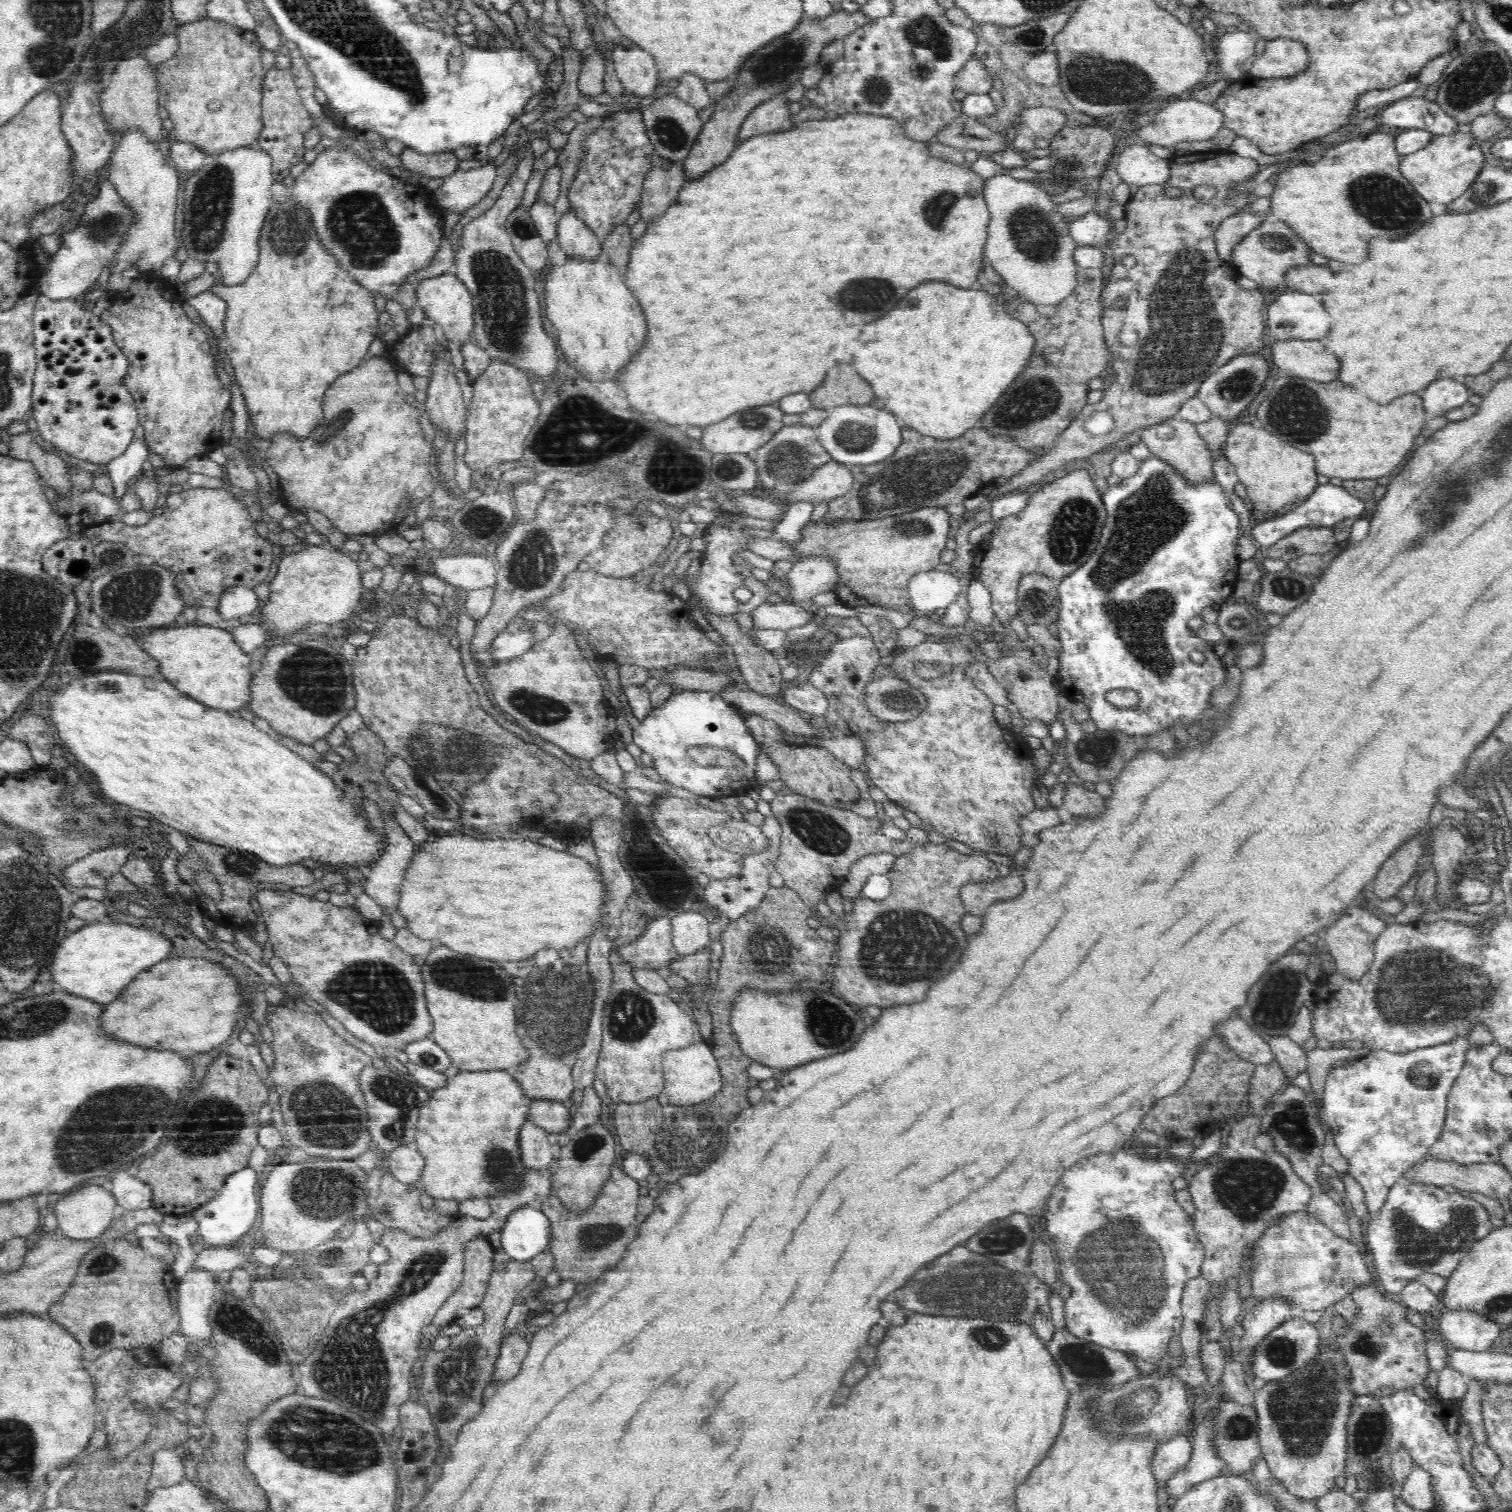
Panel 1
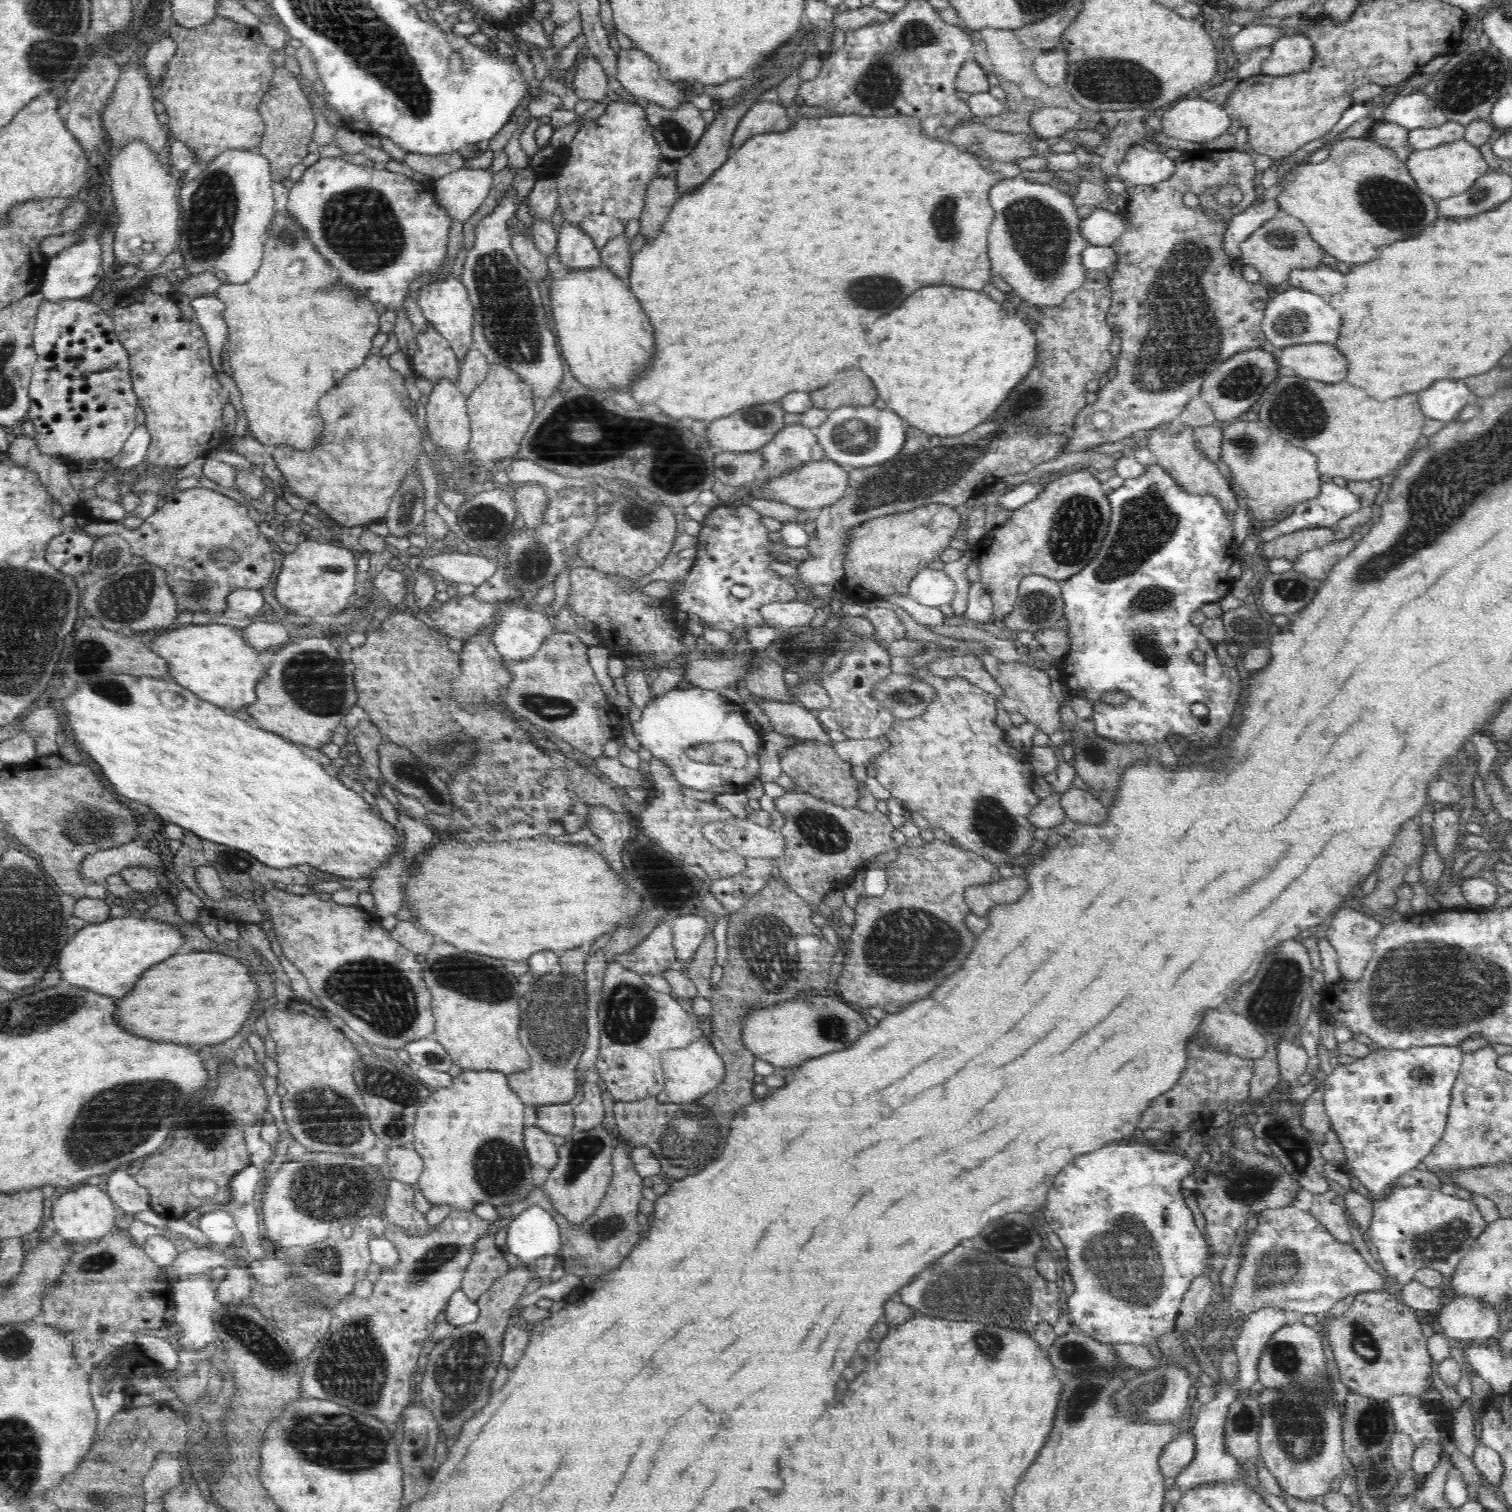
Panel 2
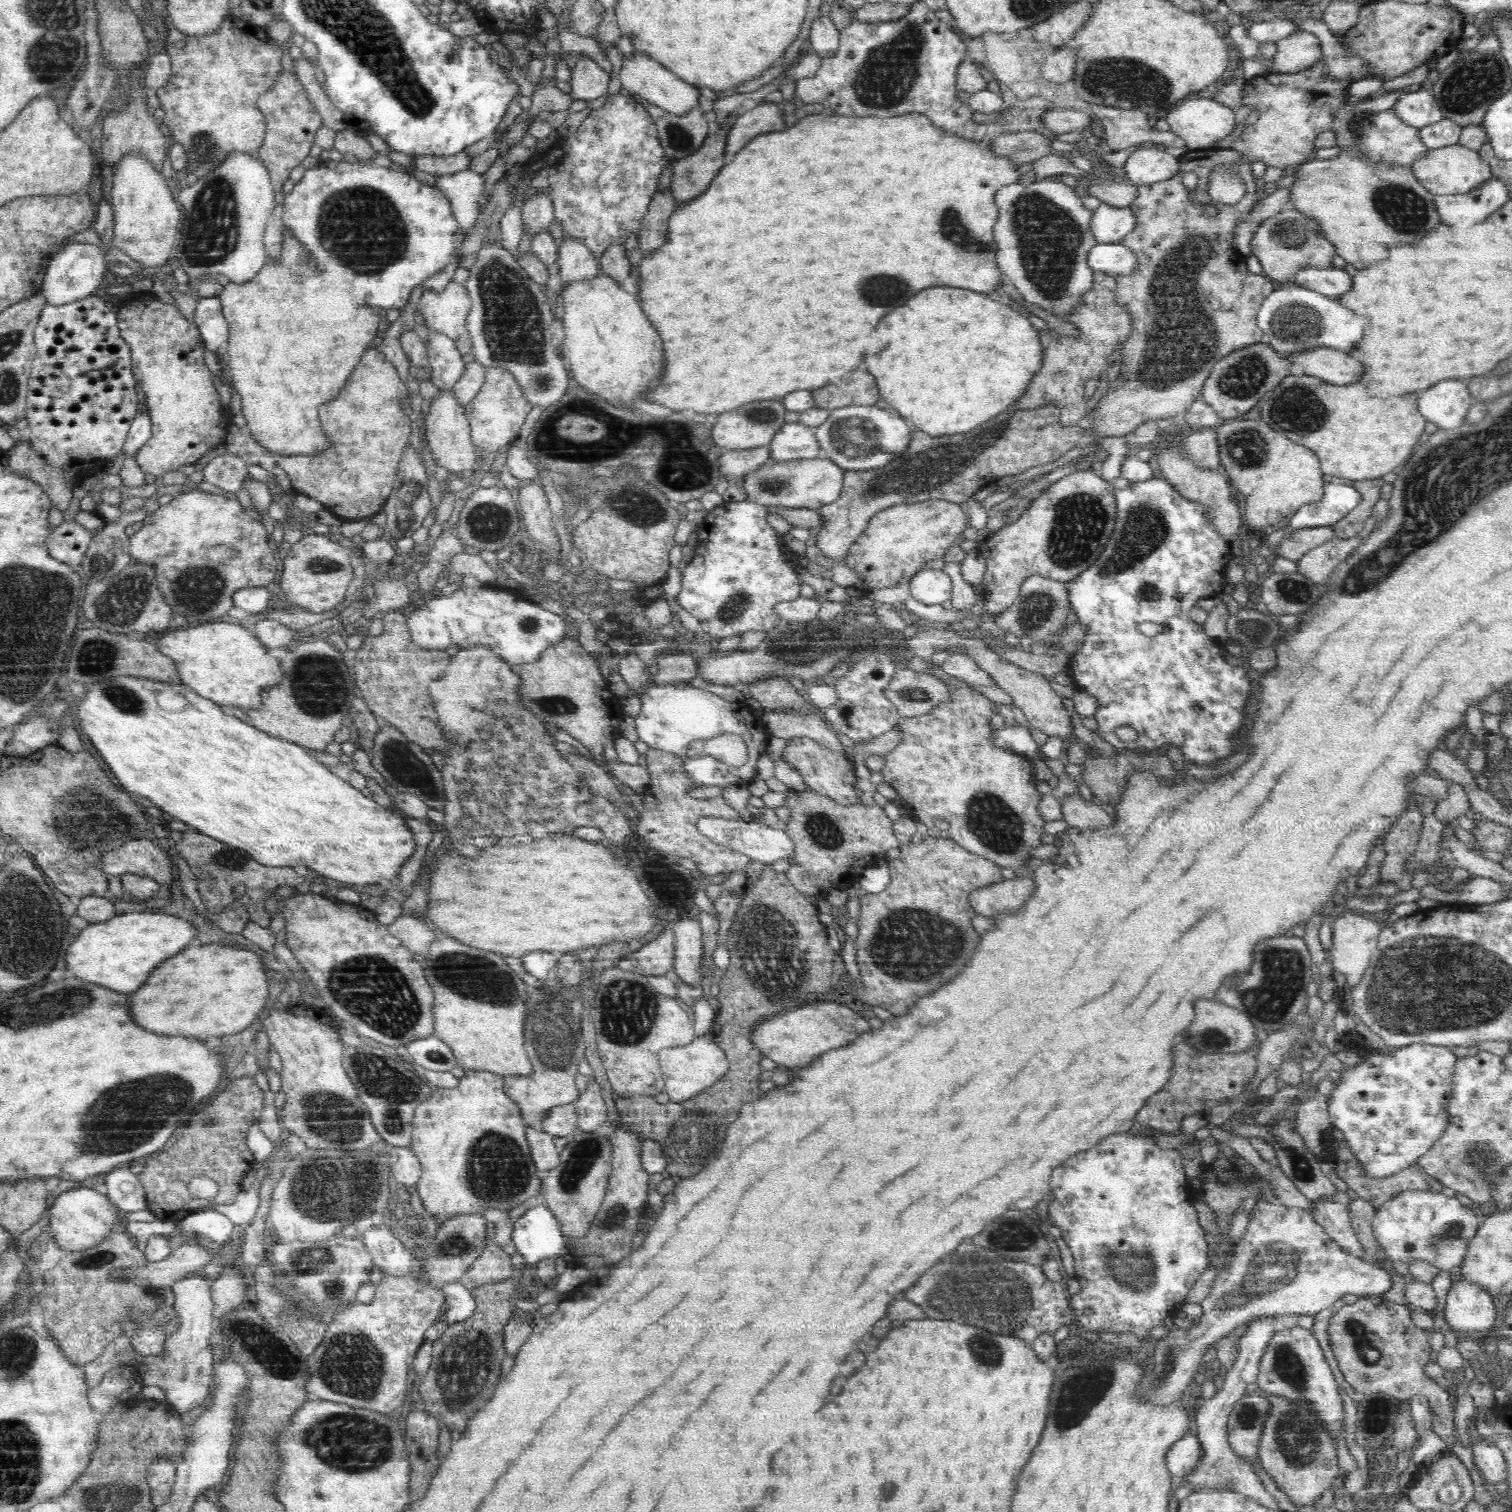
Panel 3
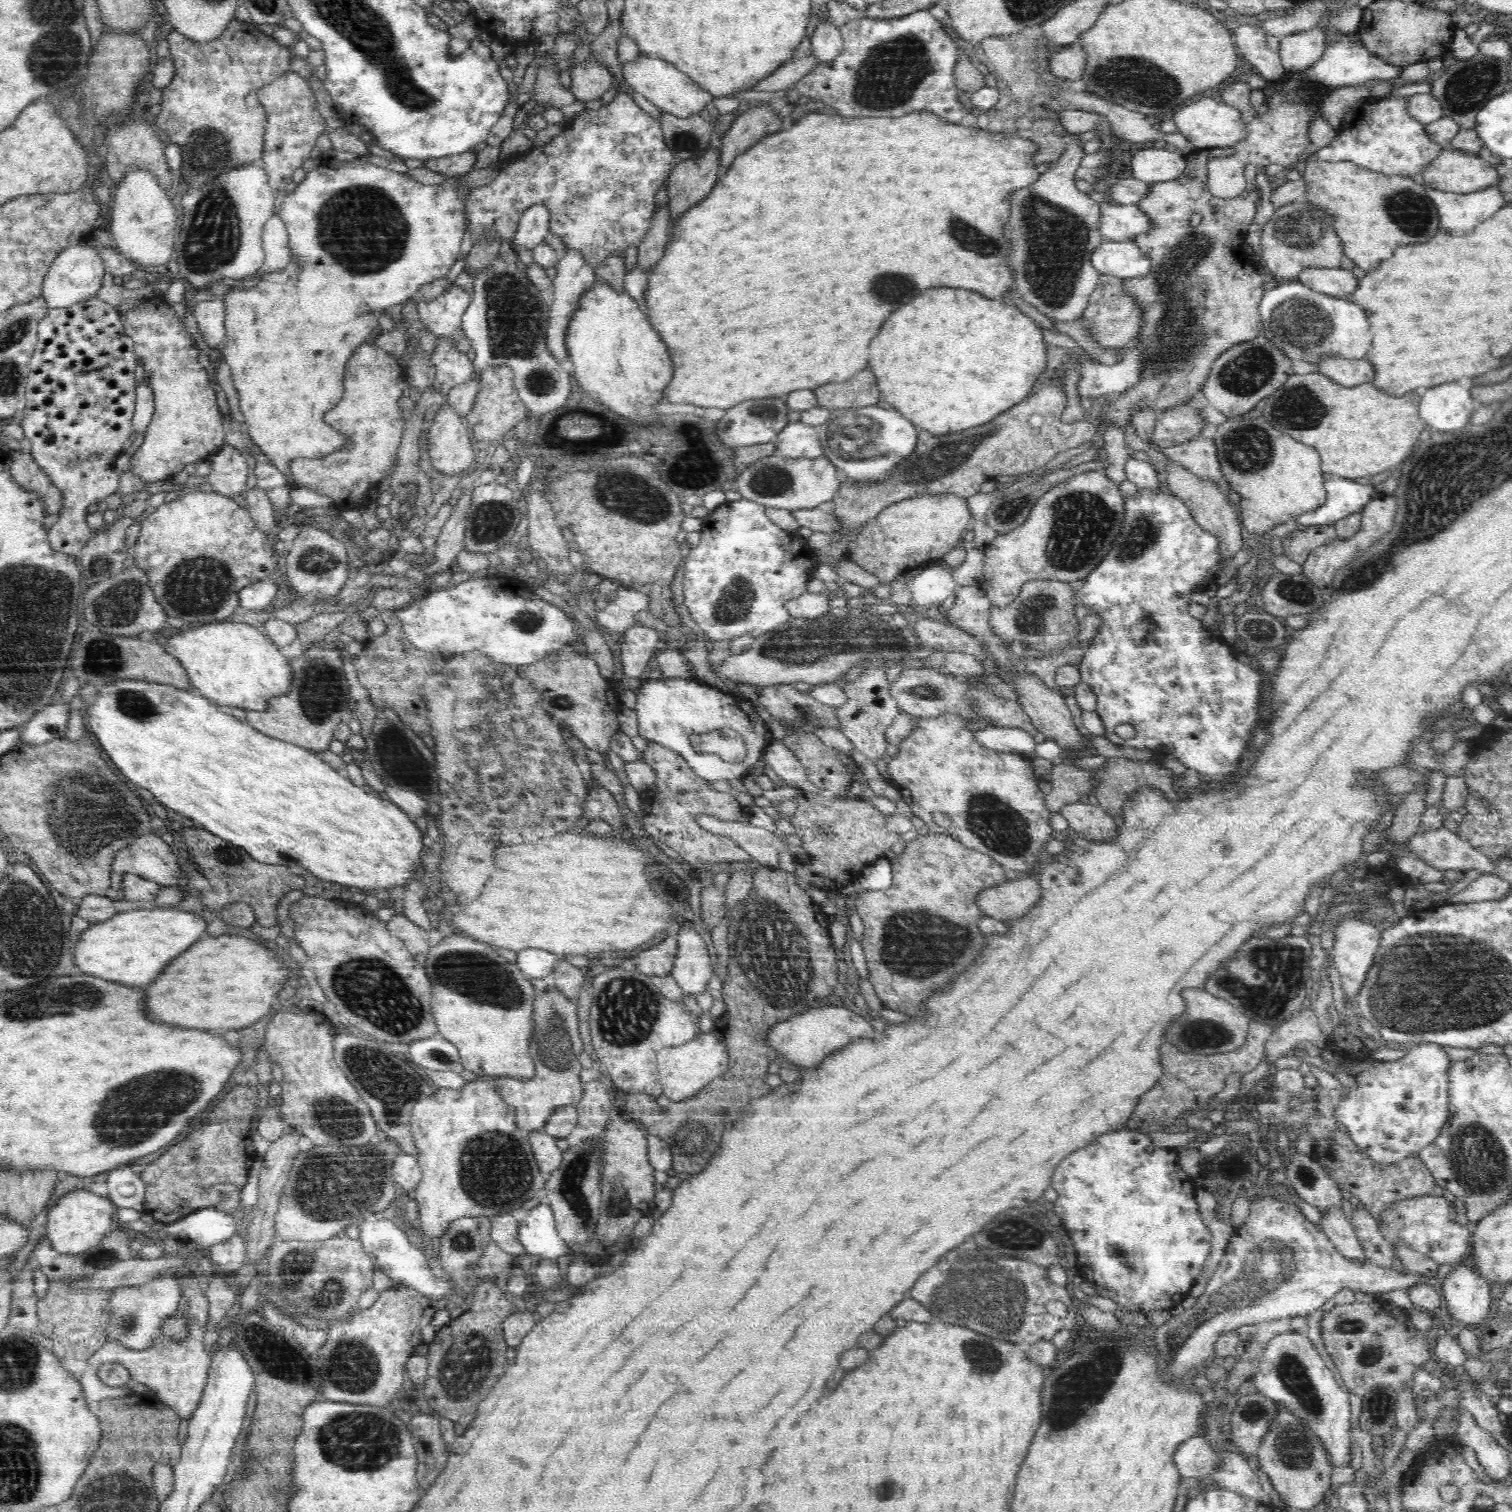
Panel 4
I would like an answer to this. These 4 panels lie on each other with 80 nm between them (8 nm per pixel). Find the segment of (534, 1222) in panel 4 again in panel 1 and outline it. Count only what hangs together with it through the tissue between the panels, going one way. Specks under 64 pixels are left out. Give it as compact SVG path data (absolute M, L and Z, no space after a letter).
M522 1205L510 1213L500 1230L502 1250L513 1261L529 1261L550 1248L550 1228L550 1221L536 1205Z

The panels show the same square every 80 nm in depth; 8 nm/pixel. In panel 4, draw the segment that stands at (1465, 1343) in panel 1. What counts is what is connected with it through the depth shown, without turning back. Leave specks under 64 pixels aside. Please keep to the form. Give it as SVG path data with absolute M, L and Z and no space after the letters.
M1466 1259L1453 1266L1440 1290L1457 1328L1466 1324L1482 1326L1491 1314L1488 1281L1476 1273Z

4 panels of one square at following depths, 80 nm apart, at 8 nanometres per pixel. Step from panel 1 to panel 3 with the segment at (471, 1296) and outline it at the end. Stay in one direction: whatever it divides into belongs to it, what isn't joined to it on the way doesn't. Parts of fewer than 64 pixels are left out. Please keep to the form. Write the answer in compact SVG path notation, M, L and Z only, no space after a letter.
M490 1224L487 1230L486 1248L458 1281L470 1292L476 1291L482 1285L498 1283L513 1277L516 1273L511 1256L502 1251L494 1238L495 1228Z

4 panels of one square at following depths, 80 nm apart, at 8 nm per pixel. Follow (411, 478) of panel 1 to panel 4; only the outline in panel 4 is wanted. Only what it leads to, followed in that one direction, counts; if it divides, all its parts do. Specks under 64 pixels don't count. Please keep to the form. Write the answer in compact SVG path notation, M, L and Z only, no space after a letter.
M364 342L349 357L344 370L344 393L340 403L324 416L328 425L344 436L352 436L352 446L321 459L296 459L290 464L291 476L300 486L328 496L338 510L359 510L369 504L368 494L382 484L397 460L405 430L405 419L398 400L408 384L399 361L374 343Z

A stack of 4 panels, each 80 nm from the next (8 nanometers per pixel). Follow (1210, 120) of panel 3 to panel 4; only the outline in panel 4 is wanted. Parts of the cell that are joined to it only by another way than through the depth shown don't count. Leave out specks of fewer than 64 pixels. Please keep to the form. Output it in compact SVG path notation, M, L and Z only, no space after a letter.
M1212 98L1191 100L1175 111L1173 118L1177 132L1183 134L1190 144L1198 149L1211 149L1214 147L1230 147L1250 136L1248 123L1240 119L1240 111L1225 102L1217 102Z

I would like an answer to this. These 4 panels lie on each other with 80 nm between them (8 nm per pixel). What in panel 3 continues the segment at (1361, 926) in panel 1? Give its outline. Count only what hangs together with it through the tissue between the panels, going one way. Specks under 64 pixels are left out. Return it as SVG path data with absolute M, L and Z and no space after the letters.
M1343 912L1338 918L1335 918L1330 930L1331 939L1333 940L1330 950L1333 956L1333 966L1340 974L1344 974L1349 986L1356 986L1364 971L1369 967L1372 954L1376 950L1377 938L1382 928L1380 922L1374 919L1364 918L1358 915L1358 912Z

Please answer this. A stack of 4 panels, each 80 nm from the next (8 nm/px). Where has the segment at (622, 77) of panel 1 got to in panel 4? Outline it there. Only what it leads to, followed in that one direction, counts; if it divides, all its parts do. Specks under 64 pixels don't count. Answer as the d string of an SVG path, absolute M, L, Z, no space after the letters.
M642 54L633 61L623 63L622 74L628 87L645 96L654 106L678 118L688 118L700 112L715 98L711 92L700 88L687 74L658 57L648 57Z

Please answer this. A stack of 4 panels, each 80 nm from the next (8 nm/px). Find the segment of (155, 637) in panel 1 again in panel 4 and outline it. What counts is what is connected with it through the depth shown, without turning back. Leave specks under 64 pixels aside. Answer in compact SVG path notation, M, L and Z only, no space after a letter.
M215 622L184 628L163 646L187 669L195 690L219 706L236 706L245 711L263 711L272 698L288 696L292 688L286 658L262 631L240 622Z

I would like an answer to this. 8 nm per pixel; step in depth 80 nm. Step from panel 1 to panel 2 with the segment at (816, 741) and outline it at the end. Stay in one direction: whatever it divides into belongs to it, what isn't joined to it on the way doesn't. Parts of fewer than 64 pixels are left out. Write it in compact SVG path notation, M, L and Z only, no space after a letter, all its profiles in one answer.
M882 735L876 739L848 739L830 745L839 754L842 761L852 767L866 766L872 756L878 756L890 748L890 742Z

